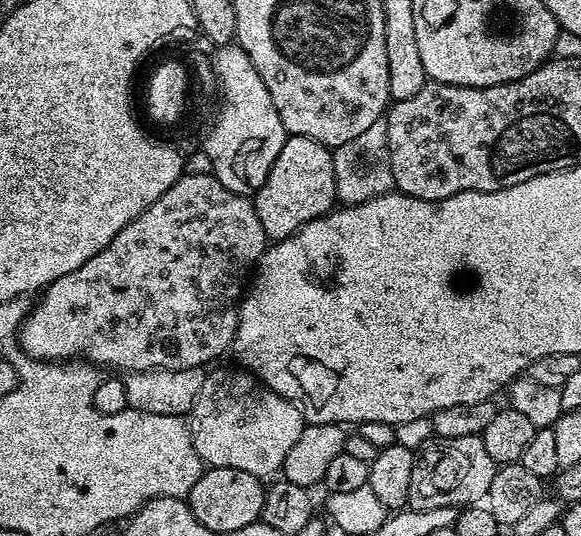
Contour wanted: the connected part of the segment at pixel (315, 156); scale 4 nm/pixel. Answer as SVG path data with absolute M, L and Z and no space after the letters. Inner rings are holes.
M288 135L281 154L277 154L277 162L269 170L269 178L265 178L253 197L255 213L261 218L261 230L265 230L268 241L283 240L301 226L332 211L337 197L331 154L332 149L313 138Z

